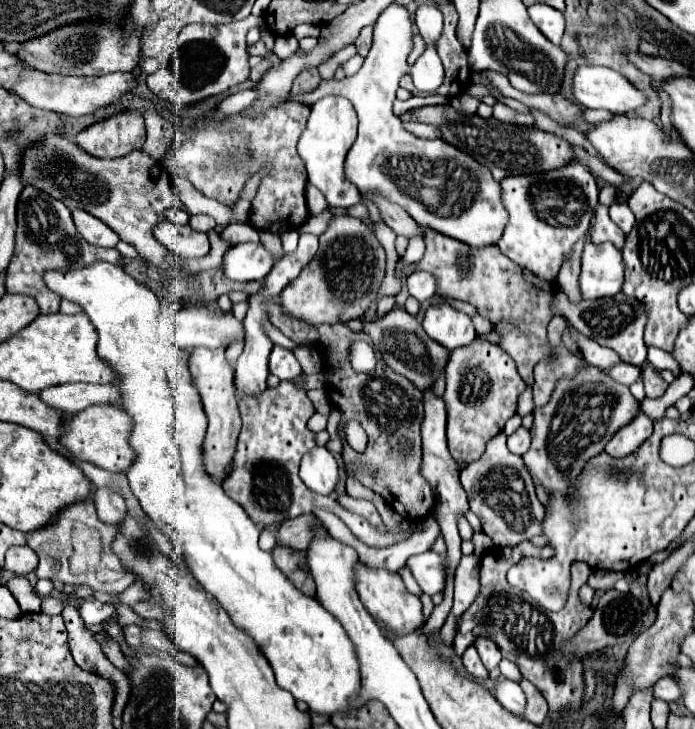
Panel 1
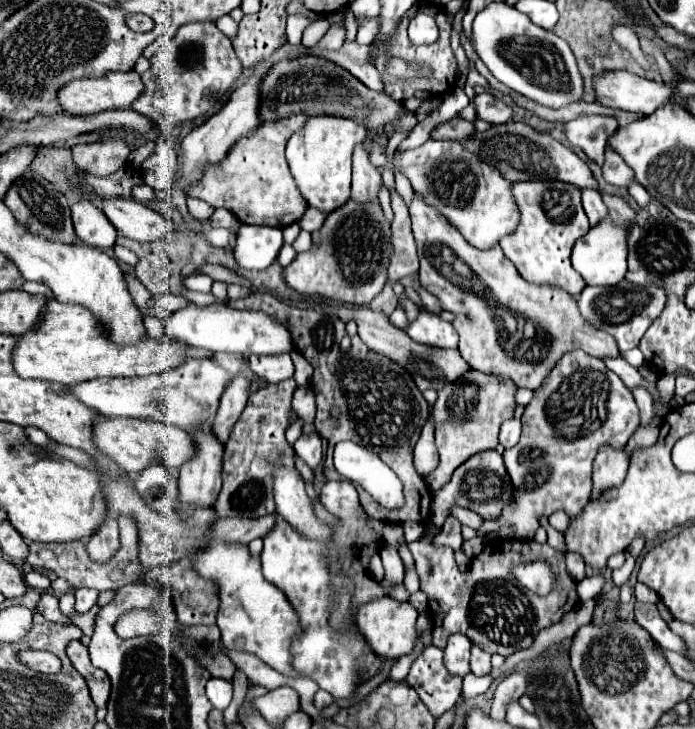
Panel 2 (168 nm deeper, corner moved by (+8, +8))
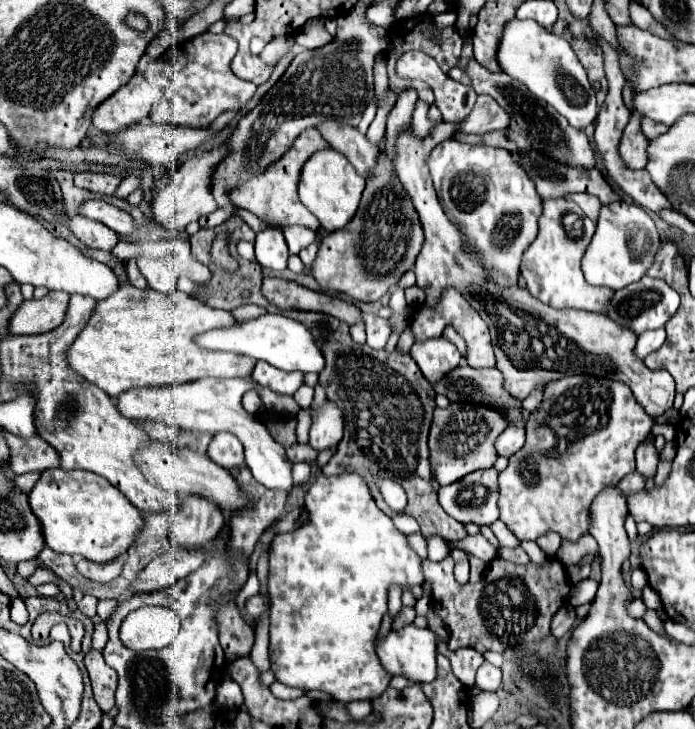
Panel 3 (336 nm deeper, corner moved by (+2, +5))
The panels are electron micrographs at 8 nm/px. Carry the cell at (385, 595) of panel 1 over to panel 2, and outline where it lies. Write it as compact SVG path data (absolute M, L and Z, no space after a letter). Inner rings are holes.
M382 597L376 601L370 601L366 605L362 605L358 609L358 617L356 617L356 625L360 629L360 633L364 635L366 643L372 647L372 651L386 661L396 661L404 655L412 655L414 645L418 641L418 633L416 633L416 619L418 619L418 611L410 605L410 603L400 603L396 599L390 597Z

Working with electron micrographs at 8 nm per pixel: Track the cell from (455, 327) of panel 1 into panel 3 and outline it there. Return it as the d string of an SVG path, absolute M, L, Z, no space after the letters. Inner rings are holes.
M444 336L416 342L410 350L410 356L416 360L418 368L422 370L428 382L440 380L442 374L454 370L462 362L458 348Z

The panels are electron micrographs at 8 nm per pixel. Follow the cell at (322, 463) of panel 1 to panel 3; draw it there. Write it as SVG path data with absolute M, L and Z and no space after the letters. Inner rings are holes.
M326 402L320 410L312 410L312 428L308 444L316 452L322 452L326 446L338 444L338 440L342 438L342 430L344 430L342 412L334 404Z

